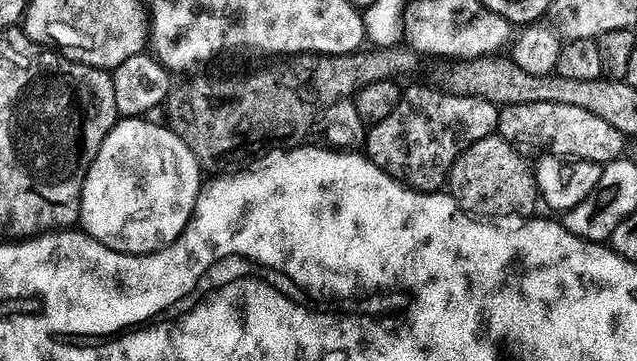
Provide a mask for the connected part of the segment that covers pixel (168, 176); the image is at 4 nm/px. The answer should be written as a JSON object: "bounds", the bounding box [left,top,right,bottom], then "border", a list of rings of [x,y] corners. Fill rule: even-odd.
{"bounds":[80,118,186,256],"border":[[[124,118],[109,130],[107,138],[102,142],[101,148],[91,157],[92,165],[87,165],[82,176],[82,187],[80,190],[80,224],[83,231],[87,232],[92,239],[105,244],[110,250],[121,252],[127,256],[149,256],[152,252],[160,252],[163,248],[174,243],[177,237],[184,232],[186,223],[186,208],[184,212],[184,156],[186,149],[184,143],[174,135],[167,127],[159,128],[151,124],[148,118]]]}

